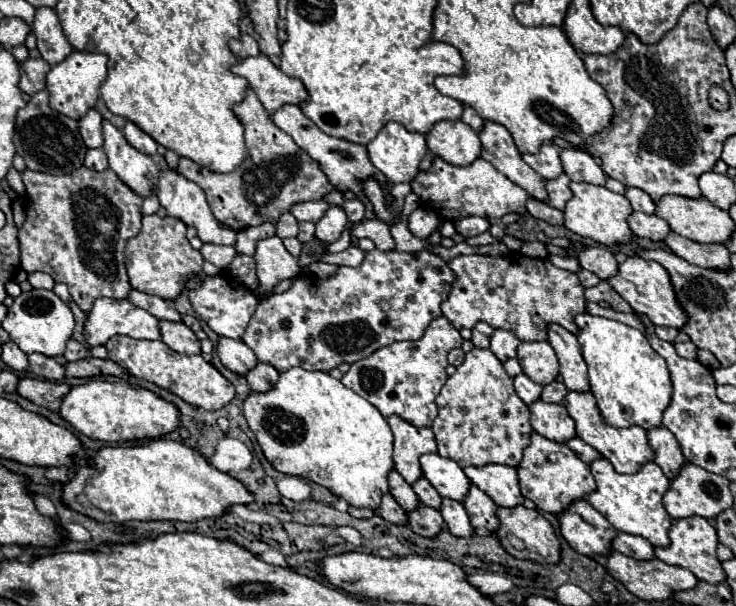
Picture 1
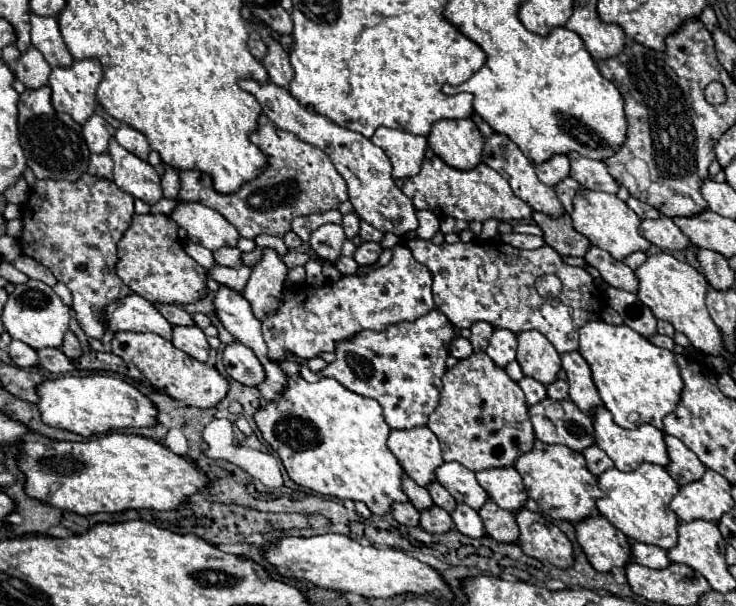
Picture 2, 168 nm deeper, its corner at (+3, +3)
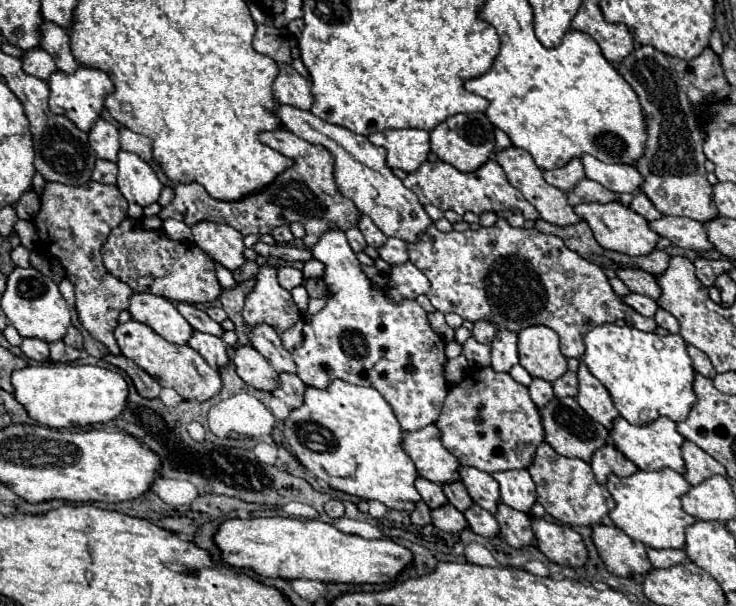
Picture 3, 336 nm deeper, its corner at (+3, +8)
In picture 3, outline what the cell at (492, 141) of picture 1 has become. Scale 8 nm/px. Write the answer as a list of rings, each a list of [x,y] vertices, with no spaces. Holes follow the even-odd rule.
[[[509,146],[509,148],[505,148],[505,150],[495,152],[495,162],[497,162],[497,164],[503,168],[503,172],[507,174],[509,184],[511,184],[513,188],[517,188],[517,190],[537,208],[537,212],[539,212],[539,216],[541,216],[543,220],[547,220],[547,222],[551,222],[551,224],[557,224],[557,226],[569,226],[569,224],[577,224],[577,222],[581,220],[581,218],[573,212],[573,208],[567,204],[565,192],[561,192],[559,188],[555,188],[555,186],[551,186],[551,184],[547,184],[547,182],[543,180],[543,174],[541,174],[541,170],[537,168],[537,164],[533,162],[533,158],[531,158],[529,152],[521,150],[521,148],[517,148],[517,146]]]

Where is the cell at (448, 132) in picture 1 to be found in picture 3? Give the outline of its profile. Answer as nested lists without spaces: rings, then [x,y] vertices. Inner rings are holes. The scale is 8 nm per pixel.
[[[455,114],[441,122],[435,130],[431,130],[431,150],[439,156],[439,160],[455,166],[461,172],[473,172],[481,164],[485,164],[495,152],[495,136],[493,124],[485,114]]]

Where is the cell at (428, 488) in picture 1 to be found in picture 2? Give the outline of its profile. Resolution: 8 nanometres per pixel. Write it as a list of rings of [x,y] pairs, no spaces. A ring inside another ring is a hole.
[[[433,481],[431,485],[427,485],[427,491],[431,493],[431,497],[433,497],[433,501],[435,501],[435,505],[439,505],[439,507],[443,507],[447,513],[453,513],[455,511],[455,505],[457,505],[457,501],[453,499],[453,495],[441,485],[441,483],[437,483],[437,481]]]

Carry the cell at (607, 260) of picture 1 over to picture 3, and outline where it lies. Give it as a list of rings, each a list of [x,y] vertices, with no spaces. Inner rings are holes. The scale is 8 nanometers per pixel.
[[[619,268],[617,270],[617,278],[631,290],[637,294],[645,294],[653,300],[659,298],[659,286],[655,284],[655,278],[649,272],[637,270],[637,268]]]

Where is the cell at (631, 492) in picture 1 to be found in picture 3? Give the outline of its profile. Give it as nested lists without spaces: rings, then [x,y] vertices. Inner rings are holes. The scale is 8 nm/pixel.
[[[671,468],[639,470],[627,478],[611,474],[607,478],[607,490],[615,500],[615,508],[609,512],[609,518],[627,536],[649,548],[683,548],[685,528],[695,522],[695,518],[685,514],[681,508],[681,496],[689,488],[691,486],[683,480],[683,476]]]

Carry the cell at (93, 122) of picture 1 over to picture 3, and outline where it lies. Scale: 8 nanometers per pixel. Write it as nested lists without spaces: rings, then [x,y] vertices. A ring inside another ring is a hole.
[[[99,118],[89,130],[89,144],[97,152],[99,158],[115,162],[117,152],[119,152],[119,130],[107,120]]]

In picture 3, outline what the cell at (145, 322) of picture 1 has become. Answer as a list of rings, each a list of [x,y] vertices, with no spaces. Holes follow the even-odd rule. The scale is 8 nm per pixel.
[[[135,292],[129,300],[129,314],[133,320],[147,324],[159,336],[173,344],[187,344],[193,328],[179,316],[177,308],[171,300],[163,296],[155,296],[149,292]]]

